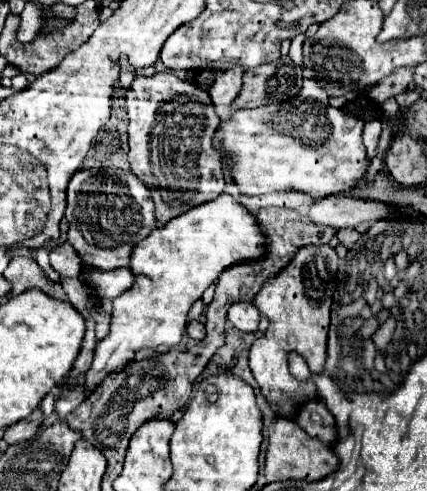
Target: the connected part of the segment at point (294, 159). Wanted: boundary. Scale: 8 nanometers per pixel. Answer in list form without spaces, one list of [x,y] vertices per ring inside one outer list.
[[[299,34],[293,40],[288,55],[292,61],[302,68],[303,85],[297,95],[297,99],[281,105],[269,105],[269,107],[259,107],[259,109],[239,109],[231,115],[231,119],[223,121],[217,135],[215,135],[215,145],[221,147],[223,153],[229,153],[227,167],[229,173],[239,187],[243,195],[261,195],[261,193],[275,193],[275,191],[301,191],[311,195],[313,199],[329,197],[329,195],[339,195],[347,193],[363,179],[367,171],[367,155],[365,155],[365,145],[361,139],[363,133],[363,119],[353,117],[341,109],[335,109],[328,103],[328,95],[325,89],[317,82],[317,77],[313,75],[311,69],[303,66],[303,43],[305,35]]]

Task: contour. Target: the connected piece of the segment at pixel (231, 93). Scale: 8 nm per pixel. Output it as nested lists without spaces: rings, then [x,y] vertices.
[[[239,65],[219,73],[215,77],[215,83],[213,87],[209,89],[209,95],[211,95],[211,101],[213,105],[231,105],[233,99],[237,97],[237,93],[241,91],[241,85],[243,85],[243,69]]]

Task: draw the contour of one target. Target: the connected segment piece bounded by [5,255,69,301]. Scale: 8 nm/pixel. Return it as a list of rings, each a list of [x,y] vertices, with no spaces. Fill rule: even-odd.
[[[15,257],[9,267],[5,269],[5,279],[13,283],[13,293],[23,293],[29,287],[43,291],[49,297],[61,299],[61,301],[69,301],[63,287],[57,283],[51,283],[47,277],[43,277],[43,269],[35,263],[35,259],[31,257]]]

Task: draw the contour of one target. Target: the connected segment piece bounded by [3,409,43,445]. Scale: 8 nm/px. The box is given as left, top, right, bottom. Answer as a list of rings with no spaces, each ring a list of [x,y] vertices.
[[[37,409],[37,411],[35,411],[35,413],[31,413],[27,419],[23,419],[23,421],[19,421],[19,423],[15,423],[15,425],[7,427],[7,429],[5,429],[5,437],[3,437],[3,439],[5,439],[9,445],[29,441],[29,439],[37,433],[37,429],[39,429],[41,421],[43,421],[43,413],[41,413],[41,409]]]

